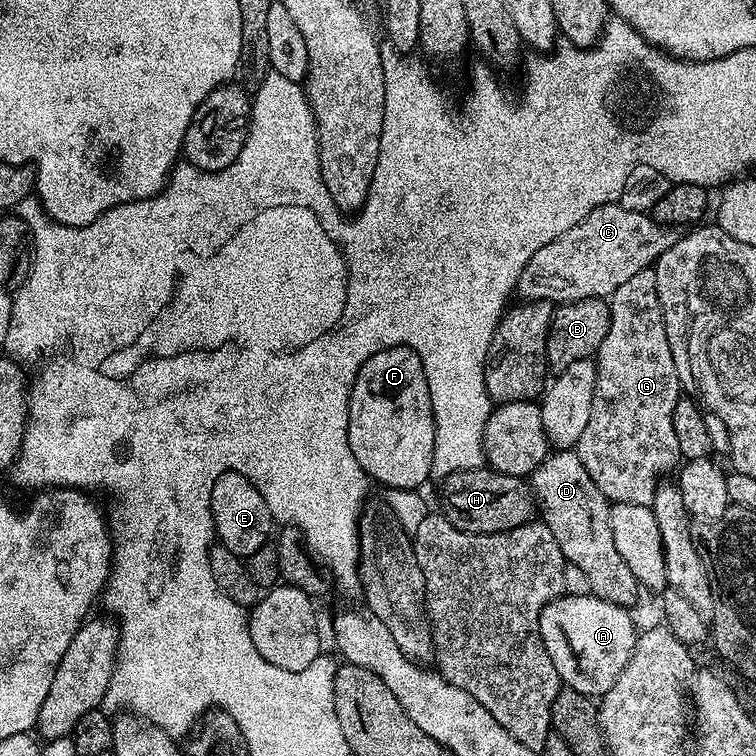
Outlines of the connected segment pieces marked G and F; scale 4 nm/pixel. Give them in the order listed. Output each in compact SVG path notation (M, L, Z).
M655 267L638 270L634 278L626 278L626 282L612 292L608 309L612 315L610 330L606 330L606 338L602 338L602 346L598 346L594 357L596 381L590 422L586 422L586 430L582 430L582 438L574 451L582 466L586 466L586 474L594 478L594 486L598 486L612 504L651 505L653 494L664 478L660 476L672 467L675 469L681 459L678 437L674 435L674 406L682 399L682 389L670 344L666 342L666 322L662 318Z
M394 346L378 350L358 370L352 393L348 399L348 441L358 466L362 466L369 481L385 484L385 489L423 489L431 477L434 457L435 422L432 399L426 382L424 357L413 348Z

